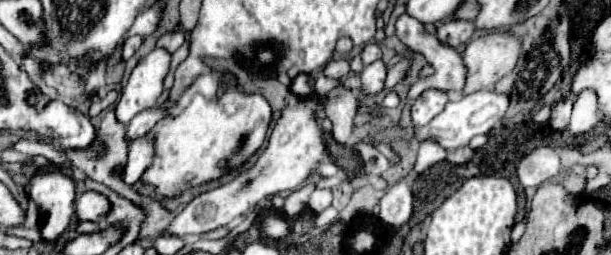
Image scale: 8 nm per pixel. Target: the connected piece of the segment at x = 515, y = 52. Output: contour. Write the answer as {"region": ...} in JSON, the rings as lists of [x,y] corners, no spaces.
{"region":[[[511,31],[487,33],[469,41],[463,61],[469,69],[465,93],[475,93],[493,87],[501,77],[513,71],[521,55],[523,41]]]}

